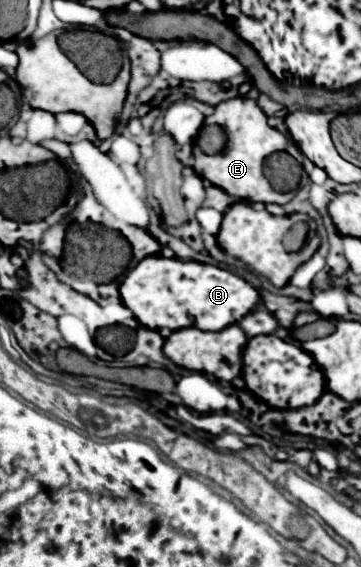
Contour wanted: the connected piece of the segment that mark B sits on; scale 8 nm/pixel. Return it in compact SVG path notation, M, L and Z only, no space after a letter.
M163 256L143 258L119 284L119 296L121 296L123 304L133 312L135 320L141 326L151 328L151 330L159 330L159 328L181 330L181 328L195 326L199 330L217 332L217 330L227 328L229 324L239 322L259 302L259 292L249 282L245 282L243 278L239 278L227 270L221 270L221 268L209 266L209 264L201 264L201 262L181 262L177 258L163 258Z

